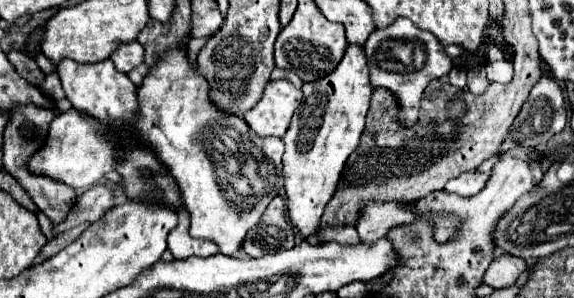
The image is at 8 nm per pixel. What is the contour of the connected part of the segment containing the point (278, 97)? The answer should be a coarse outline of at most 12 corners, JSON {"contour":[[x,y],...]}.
{"contour":[[270,81],[244,121],[260,137],[284,137],[302,91]]}

